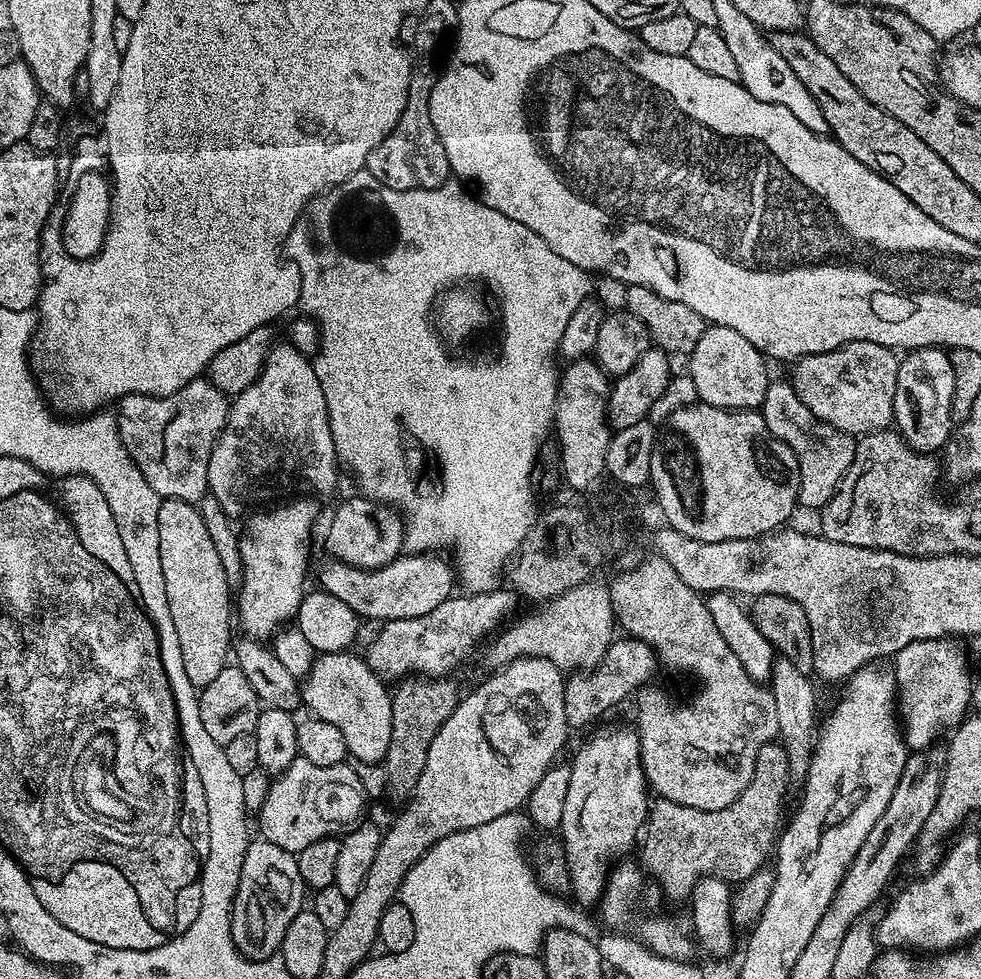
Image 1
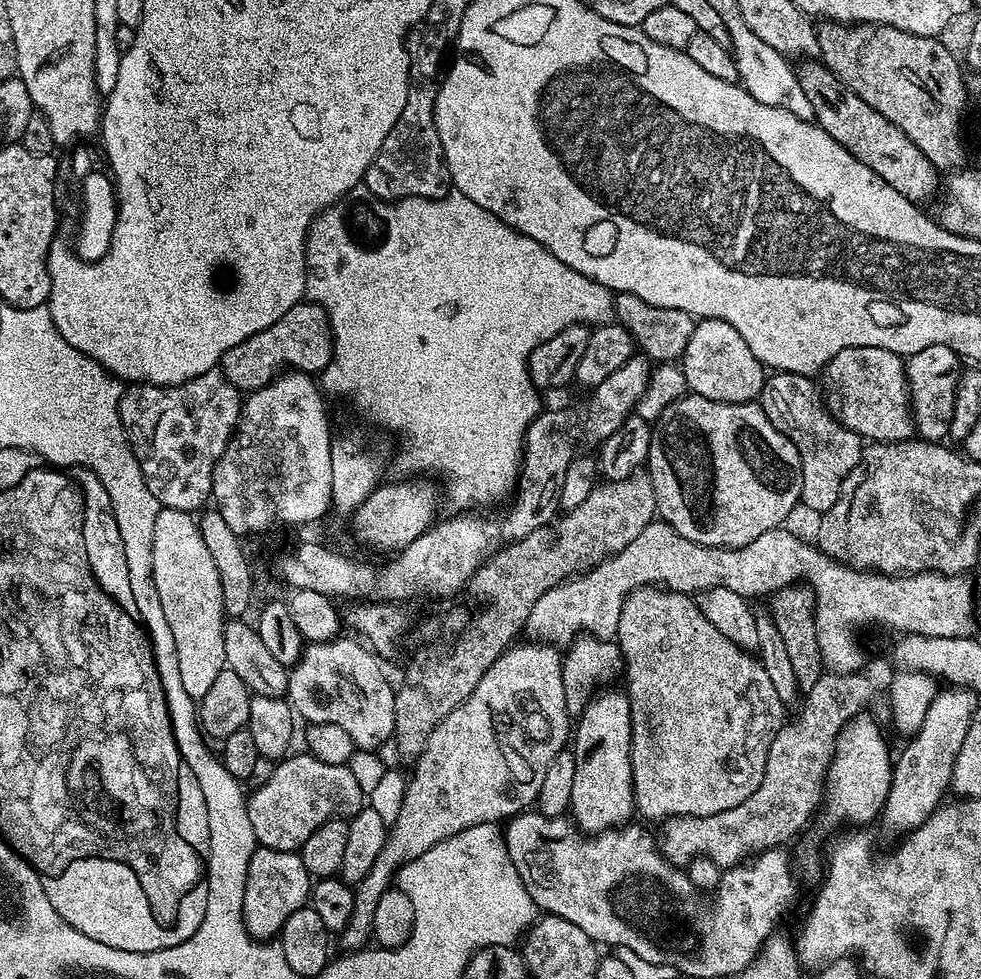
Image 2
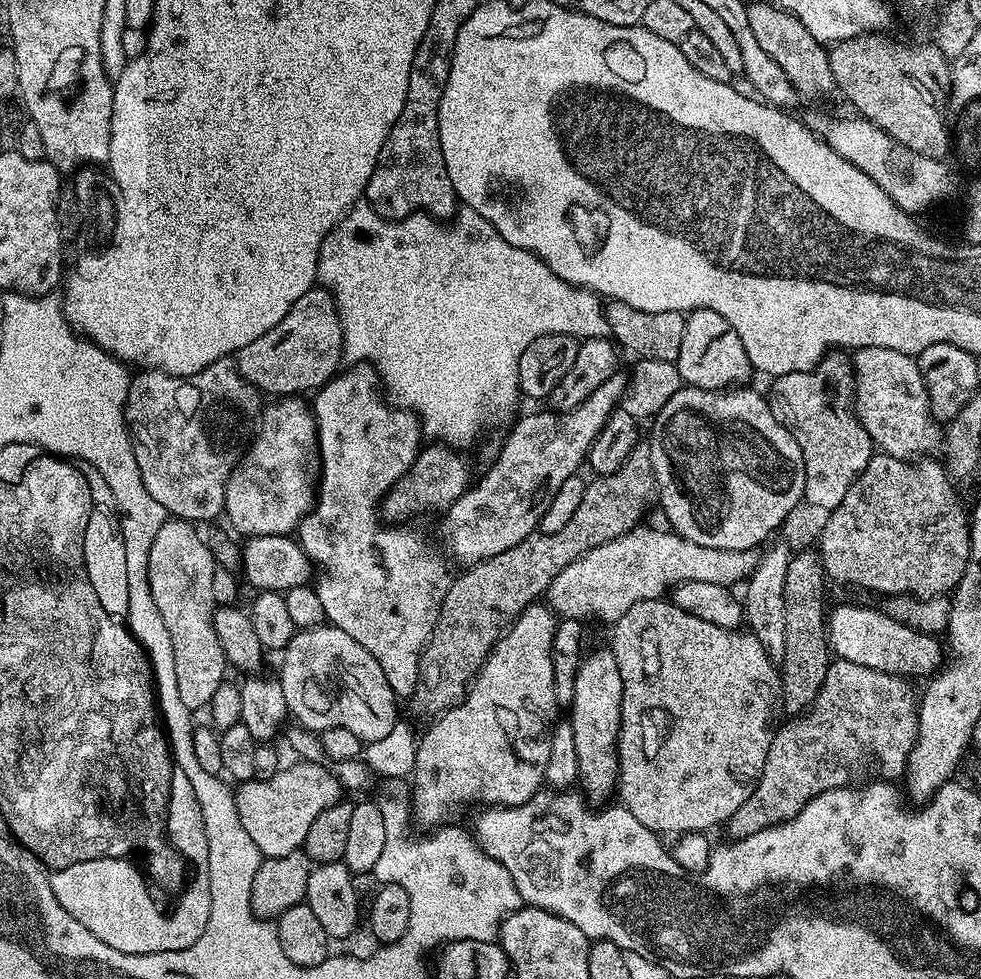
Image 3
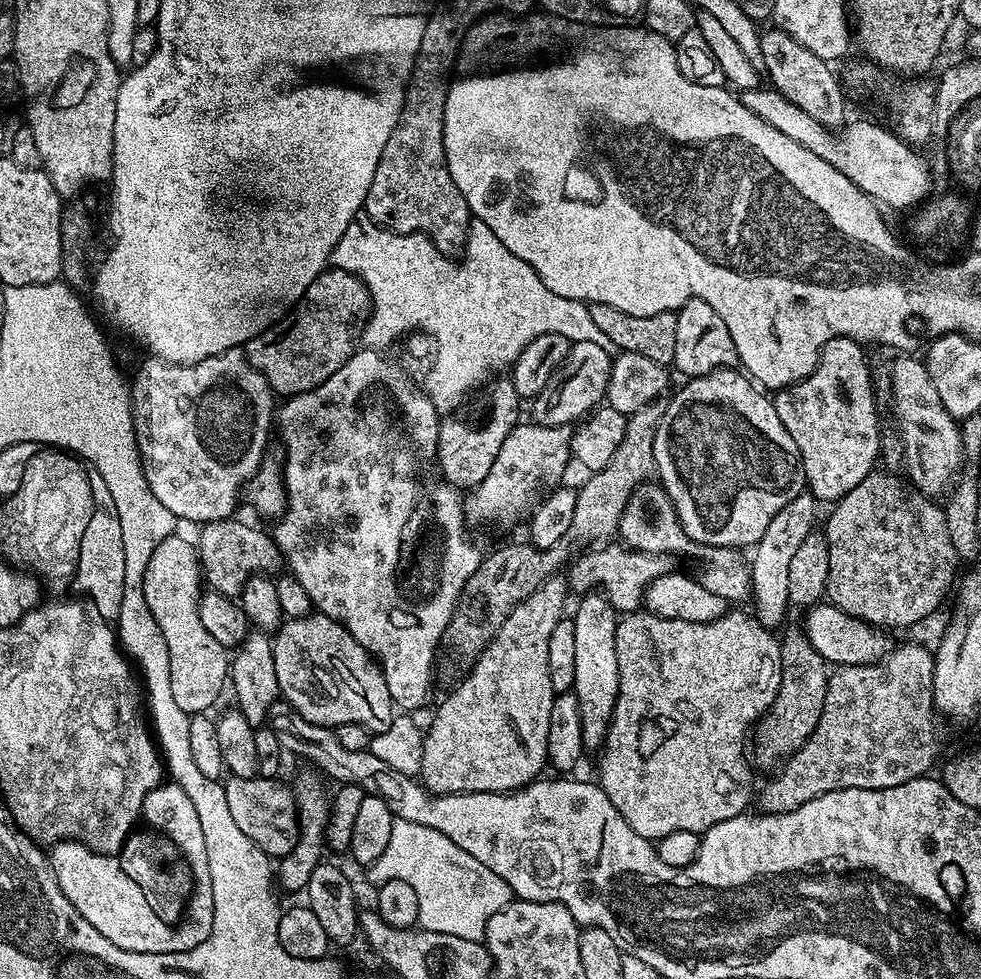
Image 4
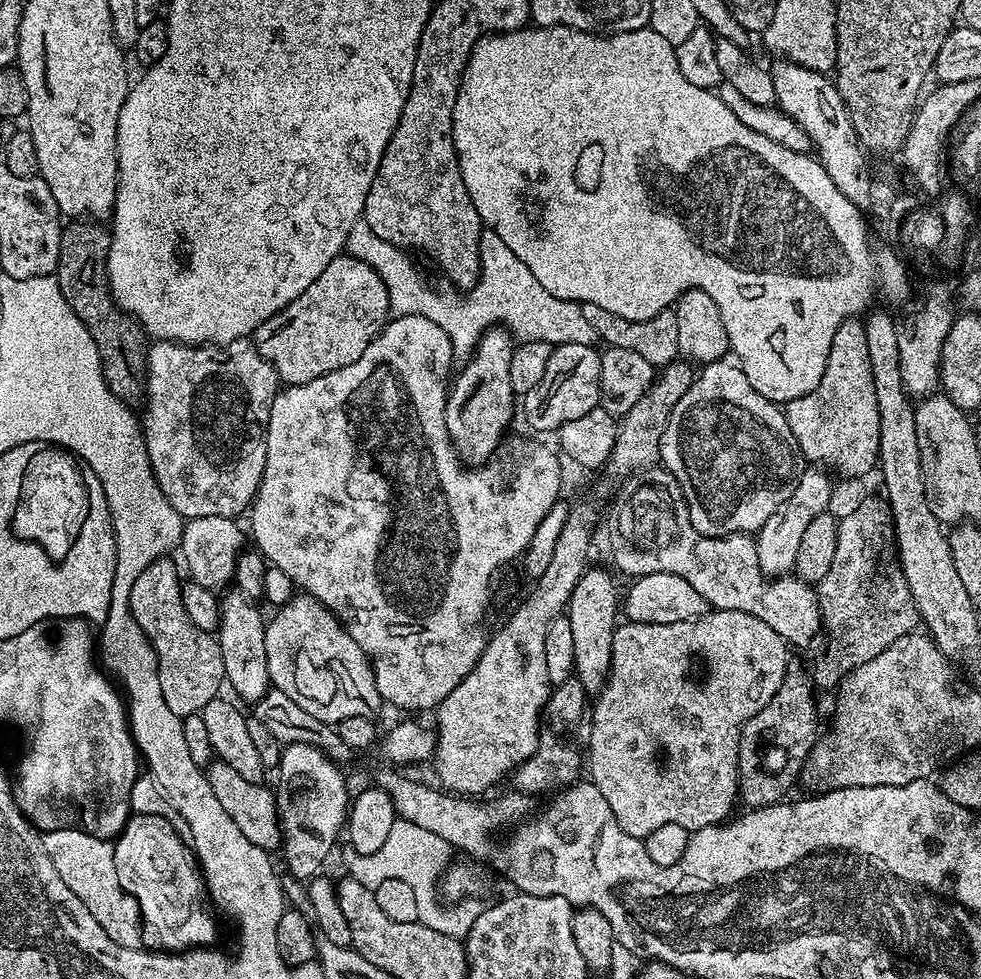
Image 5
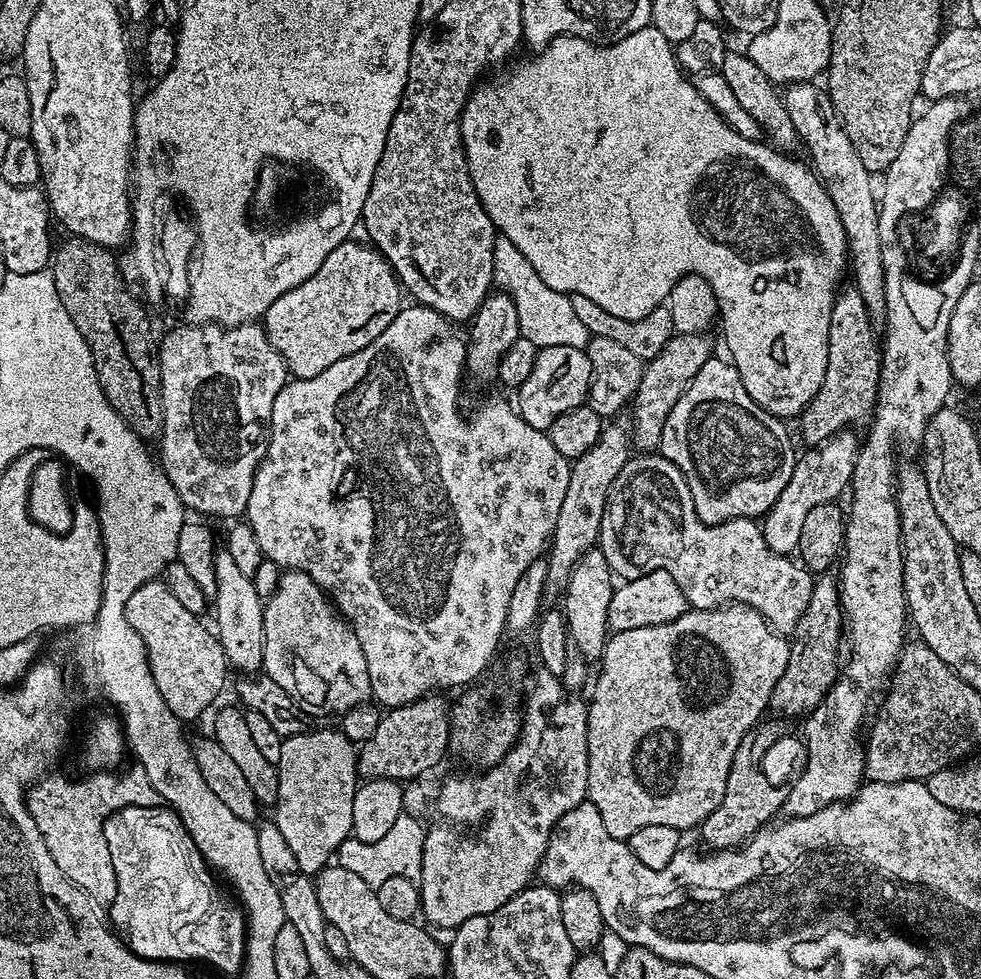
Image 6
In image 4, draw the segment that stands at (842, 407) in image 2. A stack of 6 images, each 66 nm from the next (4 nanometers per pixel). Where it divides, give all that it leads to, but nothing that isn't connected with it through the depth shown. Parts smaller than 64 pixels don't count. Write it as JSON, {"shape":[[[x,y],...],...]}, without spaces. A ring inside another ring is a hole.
{"shape":[[[912,354],[897,355],[900,357],[892,364],[892,408],[896,411],[894,428],[904,447],[907,479],[923,495],[940,498],[944,491],[945,495],[955,485],[964,467],[960,424],[946,410],[942,398],[938,398],[938,390],[934,390],[927,363],[908,355]]]}

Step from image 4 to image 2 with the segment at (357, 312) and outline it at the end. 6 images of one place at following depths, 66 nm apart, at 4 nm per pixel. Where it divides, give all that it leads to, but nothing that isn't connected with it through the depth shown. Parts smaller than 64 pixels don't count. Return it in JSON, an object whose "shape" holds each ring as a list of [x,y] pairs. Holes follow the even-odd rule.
{"shape":[[[301,302],[286,310],[286,314],[282,314],[282,318],[274,322],[274,326],[226,350],[218,368],[234,387],[247,394],[271,383],[285,370],[320,374],[331,361],[332,327],[326,310],[320,304]]]}

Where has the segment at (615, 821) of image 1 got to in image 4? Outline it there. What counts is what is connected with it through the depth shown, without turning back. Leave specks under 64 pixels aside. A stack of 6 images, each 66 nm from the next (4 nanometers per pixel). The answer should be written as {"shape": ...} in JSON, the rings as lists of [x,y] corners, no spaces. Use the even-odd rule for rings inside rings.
{"shape":[[[584,594],[580,605],[570,616],[574,626],[574,678],[572,693],[578,698],[578,710],[582,714],[582,742],[585,749],[599,750],[614,714],[614,702],[618,698],[618,650],[616,649],[616,607],[602,594]]]}

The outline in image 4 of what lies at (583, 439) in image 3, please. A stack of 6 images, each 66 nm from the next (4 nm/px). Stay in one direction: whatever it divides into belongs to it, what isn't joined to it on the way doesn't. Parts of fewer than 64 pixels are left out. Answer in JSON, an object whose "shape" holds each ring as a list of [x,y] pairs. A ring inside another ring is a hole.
{"shape":[[[517,424],[514,430],[510,430],[510,434],[506,434],[506,442],[502,442],[502,450],[498,450],[494,466],[490,466],[490,474],[486,474],[480,485],[467,493],[464,499],[465,521],[472,526],[508,524],[511,520],[518,519],[524,511],[525,515],[537,503],[541,493],[557,487],[563,481],[560,479],[572,460],[572,433],[573,429],[566,424]]]}

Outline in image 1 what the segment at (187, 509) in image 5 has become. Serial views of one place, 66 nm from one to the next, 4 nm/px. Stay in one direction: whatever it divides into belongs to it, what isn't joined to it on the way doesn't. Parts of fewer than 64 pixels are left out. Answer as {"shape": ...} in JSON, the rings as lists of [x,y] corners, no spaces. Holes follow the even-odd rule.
{"shape":[[[207,378],[191,380],[186,386],[182,386],[182,390],[169,396],[130,394],[120,397],[118,401],[120,412],[115,413],[120,437],[130,458],[134,458],[138,470],[142,470],[144,480],[159,496],[196,504],[204,496],[209,495],[206,470],[210,466],[210,454],[212,447],[216,445],[216,437],[224,428],[228,417],[229,403],[229,397],[225,396],[222,390],[215,388]]]}

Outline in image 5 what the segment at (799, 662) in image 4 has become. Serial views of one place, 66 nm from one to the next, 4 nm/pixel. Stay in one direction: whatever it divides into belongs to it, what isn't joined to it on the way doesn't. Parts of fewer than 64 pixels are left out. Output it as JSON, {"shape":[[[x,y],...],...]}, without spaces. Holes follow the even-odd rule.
{"shape":[[[796,658],[789,659],[788,669],[782,678],[782,686],[750,718],[740,727],[740,741],[738,742],[738,774],[740,775],[740,790],[738,800],[745,809],[765,808],[771,804],[781,803],[788,792],[788,784],[779,780],[772,772],[764,769],[764,756],[760,751],[763,748],[781,748],[792,760],[803,762],[807,760],[808,753],[817,742],[818,733],[821,731],[820,720],[816,717],[816,696],[814,681],[809,669],[803,668]]]}

